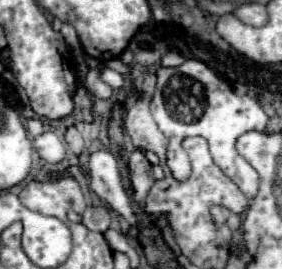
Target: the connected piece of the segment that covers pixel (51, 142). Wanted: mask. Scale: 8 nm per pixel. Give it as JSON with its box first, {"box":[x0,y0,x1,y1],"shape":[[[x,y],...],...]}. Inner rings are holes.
{"box":[33,131,67,163],"shape":[[[47,131],[39,137],[35,137],[33,143],[35,143],[37,155],[47,163],[59,163],[65,157],[65,151],[67,151],[65,141],[59,135],[55,135],[53,131]]]}

